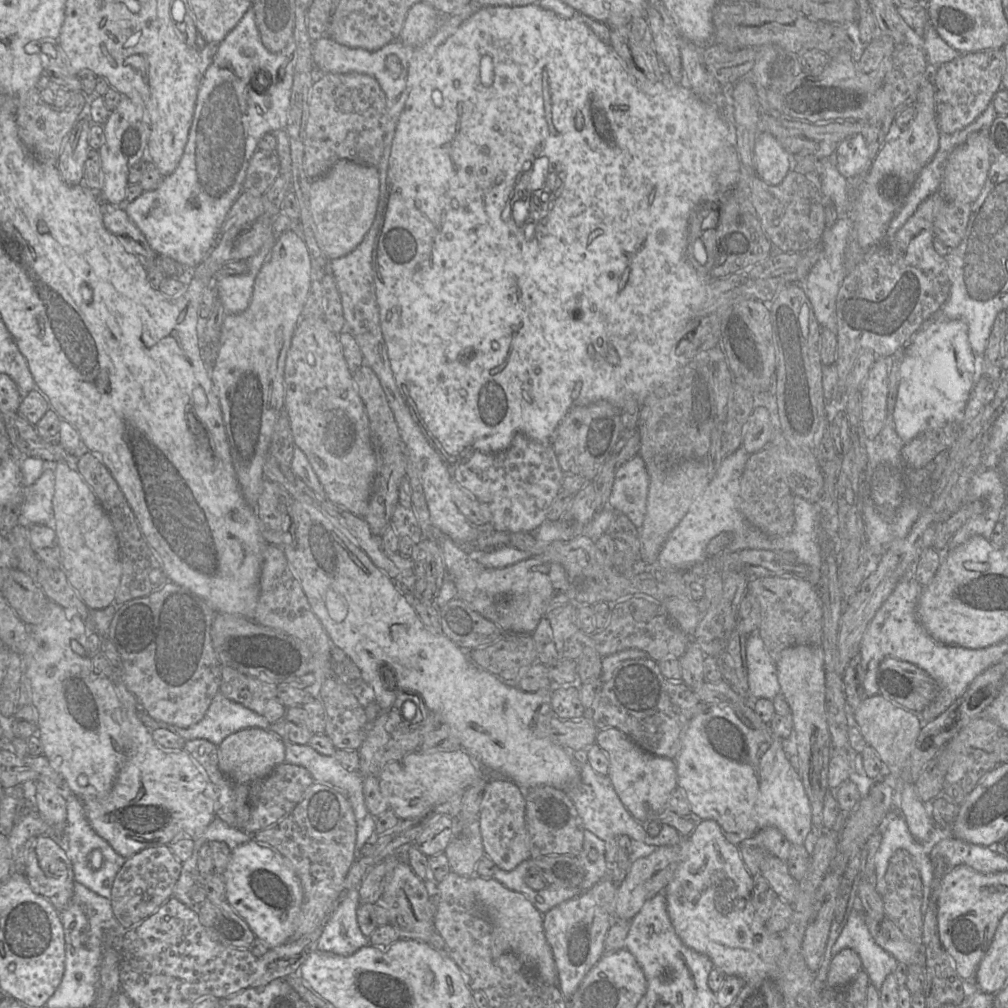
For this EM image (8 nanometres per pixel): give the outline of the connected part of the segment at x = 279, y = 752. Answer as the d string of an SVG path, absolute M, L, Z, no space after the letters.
M245 728L227 736L218 745L220 770L231 781L235 795L237 828L244 828L250 819L249 789L253 782L268 776L274 768L285 762L285 745L269 729Z

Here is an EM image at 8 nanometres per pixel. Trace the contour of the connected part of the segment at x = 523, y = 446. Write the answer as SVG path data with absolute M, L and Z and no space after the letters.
M517 434L511 445L501 452L483 453L476 451L453 473L455 481L470 491L477 500L486 504L491 511L491 522L494 530L499 532L535 532L547 521L548 510L561 490L564 472L561 470L551 444L542 444Z

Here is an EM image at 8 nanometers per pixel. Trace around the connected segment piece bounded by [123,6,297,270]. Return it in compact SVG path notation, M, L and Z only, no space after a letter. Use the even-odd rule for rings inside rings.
M252 6L219 43L218 51L199 87L193 121L178 166L171 175L164 177L156 189L144 191L132 202L123 204L124 211L157 254L168 256L193 270L213 249L228 212L244 191L247 169L252 156L259 149L260 139L267 133L286 129L296 62L294 39L279 53L271 53L265 48ZM245 49L252 49L253 55L244 55ZM258 71L267 71L271 76L271 83L264 91L256 91L251 85L251 79Z

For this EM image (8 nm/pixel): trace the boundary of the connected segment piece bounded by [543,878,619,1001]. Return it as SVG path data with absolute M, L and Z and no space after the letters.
M604 878L580 896L566 900L543 914L543 929L558 973L558 988L569 1001L589 970L604 954L604 940L614 921L619 883Z

